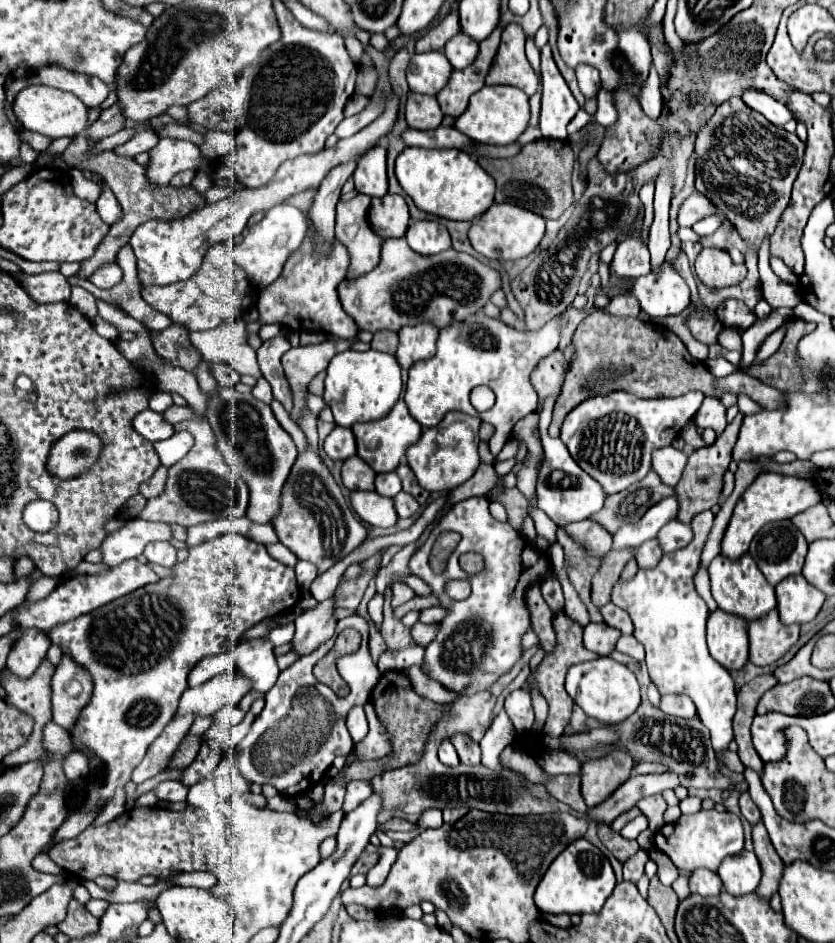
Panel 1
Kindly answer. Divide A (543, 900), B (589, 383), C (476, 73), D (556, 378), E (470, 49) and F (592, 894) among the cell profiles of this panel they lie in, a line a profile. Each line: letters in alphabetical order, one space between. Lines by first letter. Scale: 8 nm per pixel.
A F
B
C
D
E

